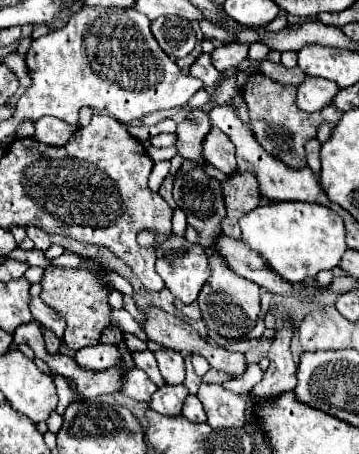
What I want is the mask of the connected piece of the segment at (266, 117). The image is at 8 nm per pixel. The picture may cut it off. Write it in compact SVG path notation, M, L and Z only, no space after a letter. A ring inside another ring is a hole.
M262 73L250 75L248 83L242 89L242 95L248 103L248 111L250 111L250 119L252 119L252 127L254 127L258 143L266 151L270 151L270 155L274 155L276 159L286 163L290 169L306 167L308 165L306 163L306 151L304 151L306 141L318 135L318 127L322 123L328 123L328 125L334 127L340 119L340 113L334 105L324 107L322 111L316 111L316 113L306 113L306 111L298 109L298 105L296 105L296 87L276 83L276 81L268 79Z

